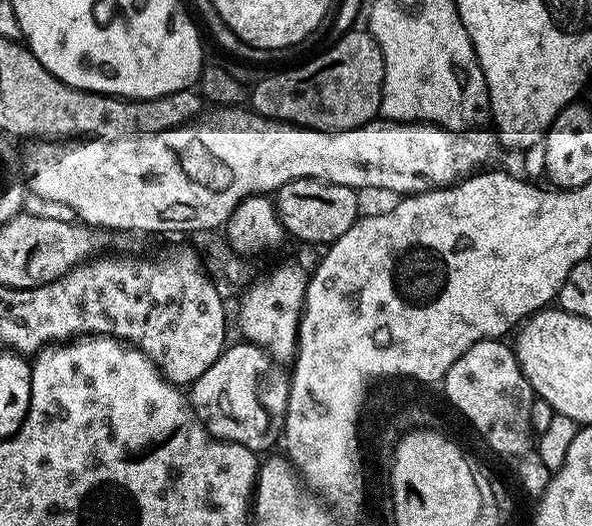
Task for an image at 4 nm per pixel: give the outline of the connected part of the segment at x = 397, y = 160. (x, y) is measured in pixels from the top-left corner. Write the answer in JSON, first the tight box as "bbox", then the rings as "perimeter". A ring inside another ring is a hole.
{"bbox":[22,106,498,232],"perimeter":[[[224,106],[209,124],[201,122],[189,122],[146,136],[123,136],[117,140],[97,140],[95,138],[73,138],[70,140],[50,140],[47,142],[33,143],[33,148],[23,153],[22,160],[26,165],[26,188],[29,193],[41,196],[52,204],[65,204],[71,215],[77,221],[90,224],[94,228],[103,228],[116,232],[208,232],[211,228],[223,229],[224,224],[234,214],[234,206],[242,202],[247,196],[261,194],[274,194],[286,182],[291,180],[321,180],[327,184],[338,186],[350,186],[357,190],[363,188],[385,188],[388,192],[400,192],[401,197],[416,196],[420,192],[432,192],[436,188],[446,188],[449,184],[455,184],[461,178],[471,176],[481,170],[487,169],[488,164],[496,156],[498,141],[495,131],[488,130],[465,130],[454,132],[451,128],[442,128],[439,124],[427,122],[393,122],[383,118],[377,118],[371,124],[363,124],[360,128],[351,128],[341,132],[323,132],[317,128],[301,128],[298,124],[286,124],[279,120],[267,120],[254,111],[244,106]]]}

